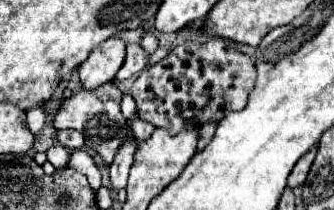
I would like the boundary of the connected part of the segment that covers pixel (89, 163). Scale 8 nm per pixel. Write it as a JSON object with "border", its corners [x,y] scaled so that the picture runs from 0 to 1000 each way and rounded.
{"border":[[[240,714],[240,724],[216,724],[204,800],[257,829],[257,848],[263,848],[275,905],[293,905],[293,895],[299,895],[299,848],[305,848],[305,838],[299,838],[299,810],[293,810],[281,752],[275,752],[263,724],[251,724],[251,714]]]}

